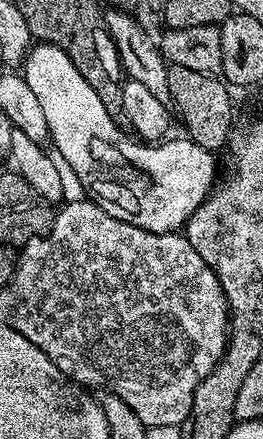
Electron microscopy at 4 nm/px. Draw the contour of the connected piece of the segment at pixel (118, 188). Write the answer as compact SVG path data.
M44 42L34 43L25 57L23 75L27 86L31 86L31 91L35 93L35 98L39 98L39 106L43 106L43 114L49 127L49 140L57 147L56 155L69 163L78 182L89 191L86 192L88 199L107 210L107 214L123 222L131 222L131 226L151 230L155 234L177 232L184 229L191 214L199 210L199 206L218 183L218 157L212 152L203 151L192 140L169 138L164 142L142 142L130 135L122 125L116 124L111 114L107 114L107 106L99 102L99 94L95 94L95 90L87 86L87 78L83 78L79 70L75 70L75 62L71 62L69 55L59 46Z

